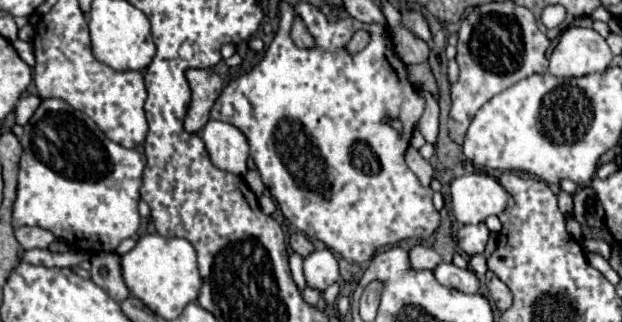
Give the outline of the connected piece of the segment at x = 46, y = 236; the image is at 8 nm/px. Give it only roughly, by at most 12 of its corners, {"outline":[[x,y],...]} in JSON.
{"outline":[[22,226],[16,240],[24,250],[48,248],[54,234]]}

